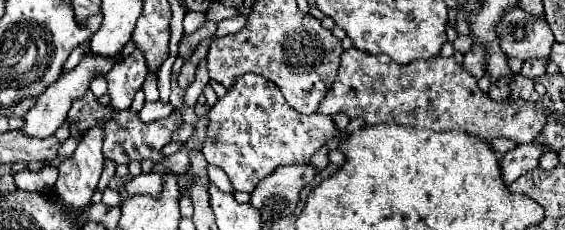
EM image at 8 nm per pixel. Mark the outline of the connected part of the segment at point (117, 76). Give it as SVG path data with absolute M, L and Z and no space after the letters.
M136 49L132 55L128 55L124 61L116 63L108 75L108 87L110 87L110 107L114 107L116 111L130 107L132 97L138 89L142 89L142 83L148 75L146 63L144 63L144 55Z

